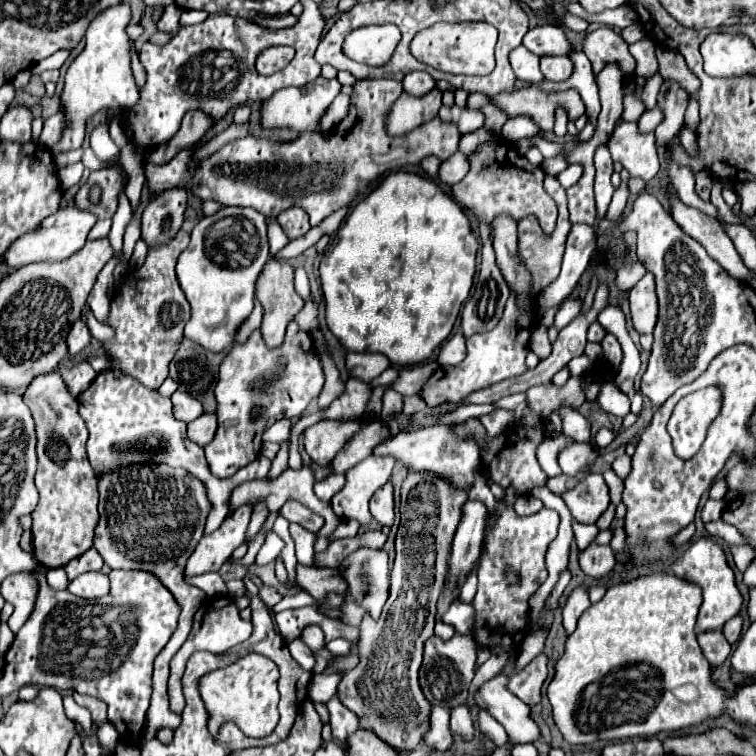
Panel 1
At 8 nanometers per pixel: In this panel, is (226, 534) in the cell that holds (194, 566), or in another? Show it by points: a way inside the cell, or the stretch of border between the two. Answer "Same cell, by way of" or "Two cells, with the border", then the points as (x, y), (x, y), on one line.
Same cell, by way of (213, 554)

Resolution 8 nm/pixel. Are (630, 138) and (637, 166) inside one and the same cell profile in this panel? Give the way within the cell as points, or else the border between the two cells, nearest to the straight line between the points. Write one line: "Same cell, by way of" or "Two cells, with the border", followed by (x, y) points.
Same cell, by way of (632, 152)

